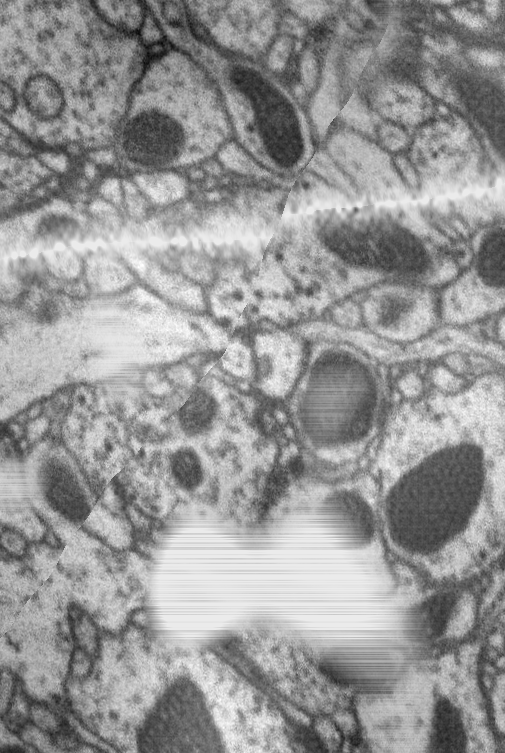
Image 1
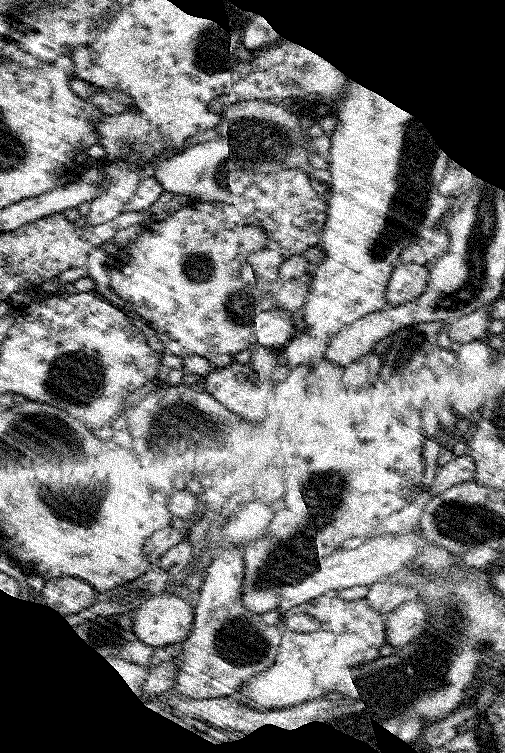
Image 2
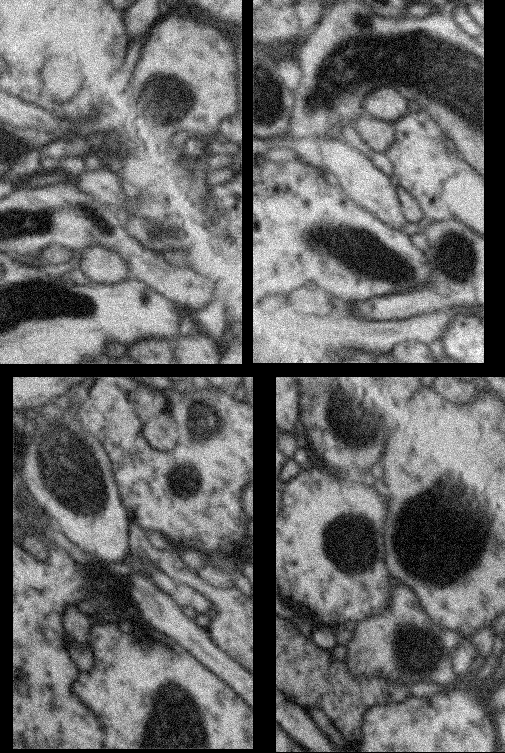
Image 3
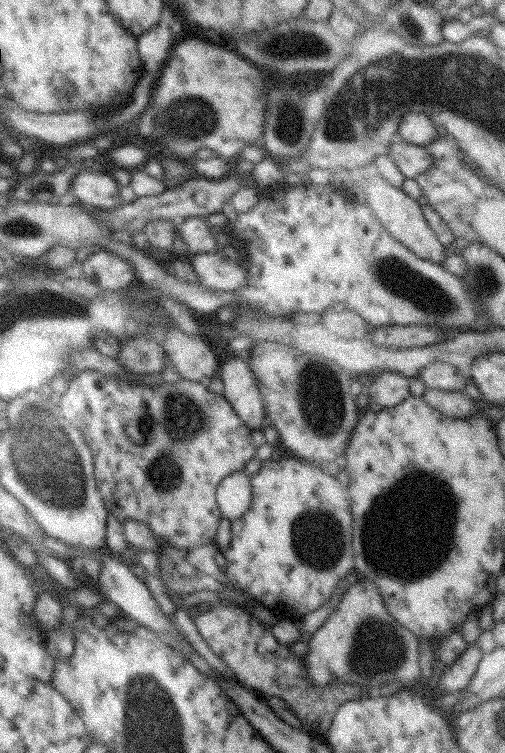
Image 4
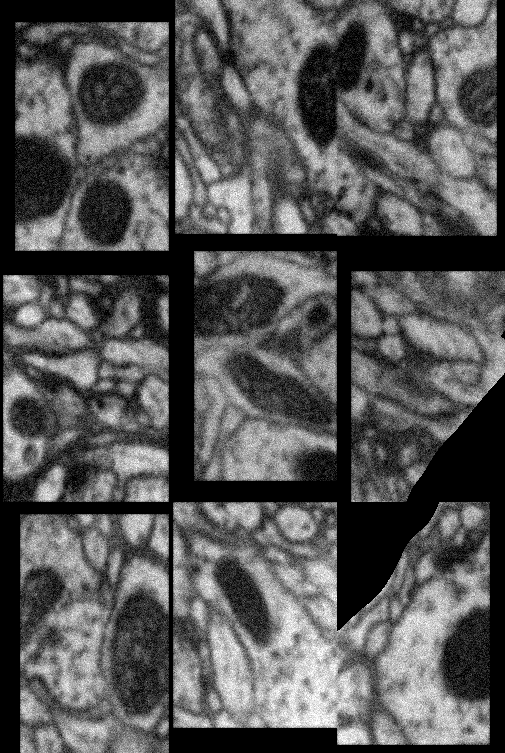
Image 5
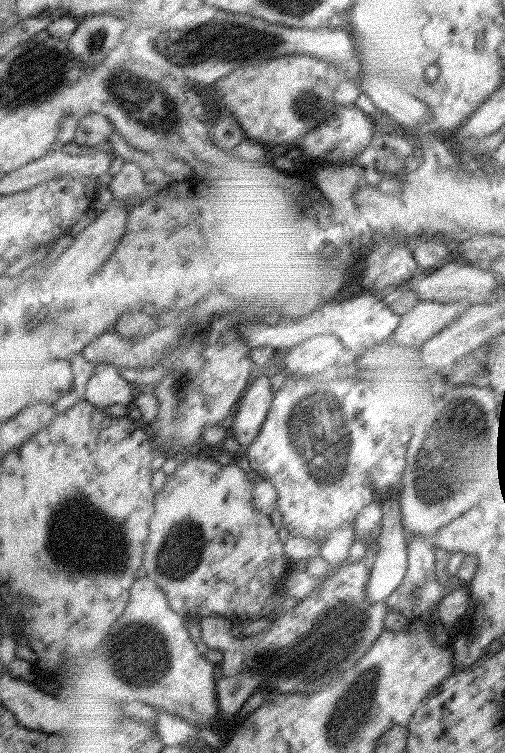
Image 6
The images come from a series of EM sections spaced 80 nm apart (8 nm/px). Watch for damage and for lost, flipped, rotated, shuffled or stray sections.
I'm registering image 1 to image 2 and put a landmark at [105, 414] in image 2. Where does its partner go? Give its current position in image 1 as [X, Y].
[356, 477]

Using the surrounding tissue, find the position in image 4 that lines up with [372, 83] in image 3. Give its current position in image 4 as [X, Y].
[401, 105]

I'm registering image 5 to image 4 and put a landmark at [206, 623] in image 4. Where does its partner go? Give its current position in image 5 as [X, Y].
[229, 152]

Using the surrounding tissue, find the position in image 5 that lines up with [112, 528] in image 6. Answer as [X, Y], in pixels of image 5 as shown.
[37, 198]

